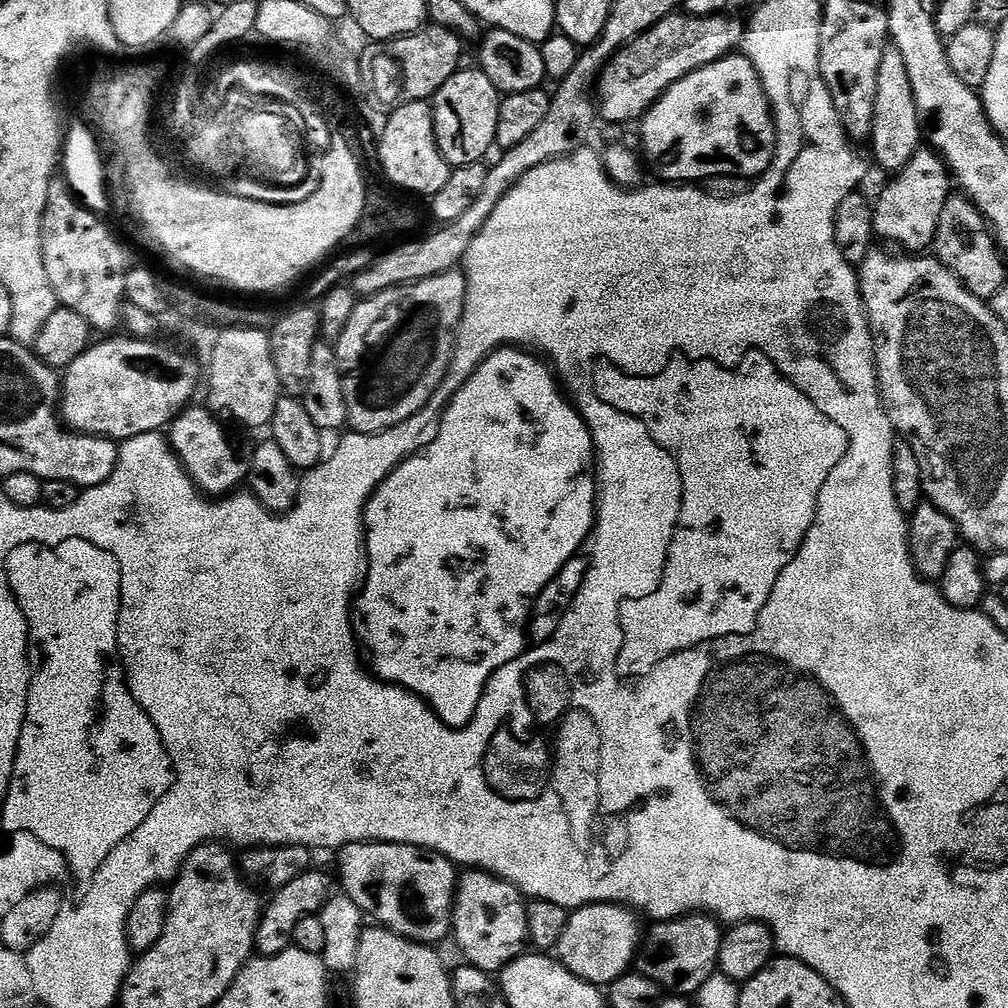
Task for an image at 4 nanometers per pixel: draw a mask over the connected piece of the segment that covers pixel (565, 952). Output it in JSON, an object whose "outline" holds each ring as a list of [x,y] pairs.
{"outline":[[[587,904],[584,908],[577,908],[569,915],[566,930],[562,933],[562,942],[558,949],[558,959],[571,970],[591,984],[607,986],[612,984],[619,976],[633,967],[634,961],[640,951],[642,927],[638,921],[637,913],[622,904]]]}

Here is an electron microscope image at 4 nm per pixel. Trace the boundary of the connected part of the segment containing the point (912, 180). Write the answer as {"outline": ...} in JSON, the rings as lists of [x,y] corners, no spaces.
{"outline":[[[922,146],[906,162],[906,166],[891,177],[892,180],[880,192],[880,197],[875,197],[872,213],[874,214],[874,230],[881,241],[889,240],[897,244],[897,249],[908,254],[920,254],[931,249],[936,242],[936,231],[938,230],[938,218],[942,218],[942,206],[946,206],[948,197],[953,195],[954,181],[948,171],[948,165],[940,157],[939,152],[931,147]]]}

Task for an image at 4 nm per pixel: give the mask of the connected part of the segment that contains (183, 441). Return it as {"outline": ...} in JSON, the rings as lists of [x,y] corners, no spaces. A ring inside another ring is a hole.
{"outline":[[[196,407],[185,408],[172,421],[166,432],[168,442],[197,488],[209,497],[223,498],[235,493],[247,481],[250,456],[247,451],[239,452],[236,449],[231,434],[220,425],[223,423],[207,407]]]}

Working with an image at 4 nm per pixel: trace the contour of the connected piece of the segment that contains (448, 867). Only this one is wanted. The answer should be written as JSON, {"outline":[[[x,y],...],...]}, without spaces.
{"outline":[[[365,842],[363,844],[348,844],[344,848],[339,849],[340,856],[340,880],[338,876],[338,884],[342,887],[343,895],[348,896],[360,908],[362,913],[373,916],[375,923],[381,928],[389,928],[394,934],[404,936],[408,940],[413,940],[419,944],[427,944],[429,946],[440,946],[444,939],[452,936],[452,908],[456,905],[456,882],[458,879],[457,865],[451,860],[447,860],[442,854],[431,852],[428,848],[419,848],[413,844],[382,844],[379,842]]]}

